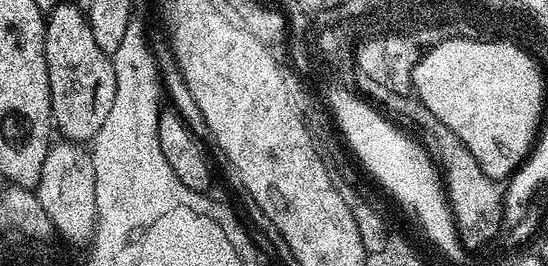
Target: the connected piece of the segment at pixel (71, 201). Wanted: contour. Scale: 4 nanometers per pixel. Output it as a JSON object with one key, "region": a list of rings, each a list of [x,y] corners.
{"region":[[[70,140],[56,141],[47,147],[37,187],[38,198],[52,221],[54,233],[75,246],[86,247],[95,235],[97,176],[91,155],[92,151],[86,145]]]}

